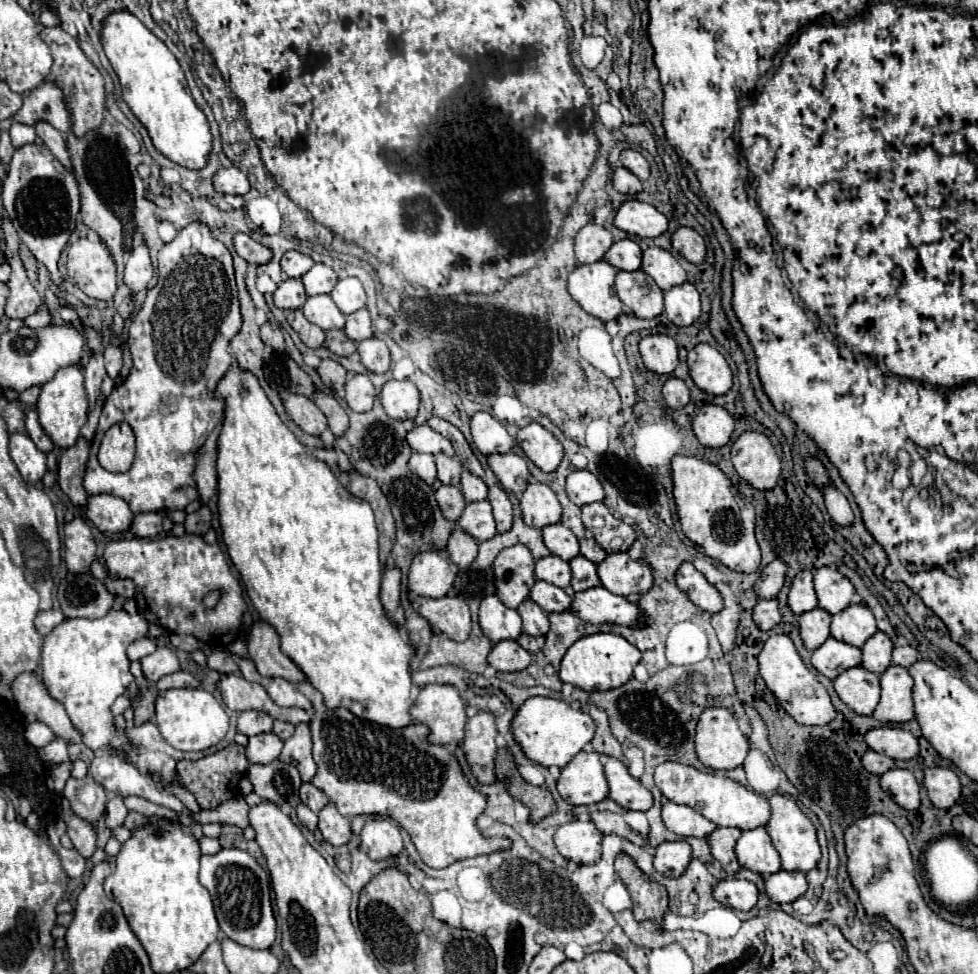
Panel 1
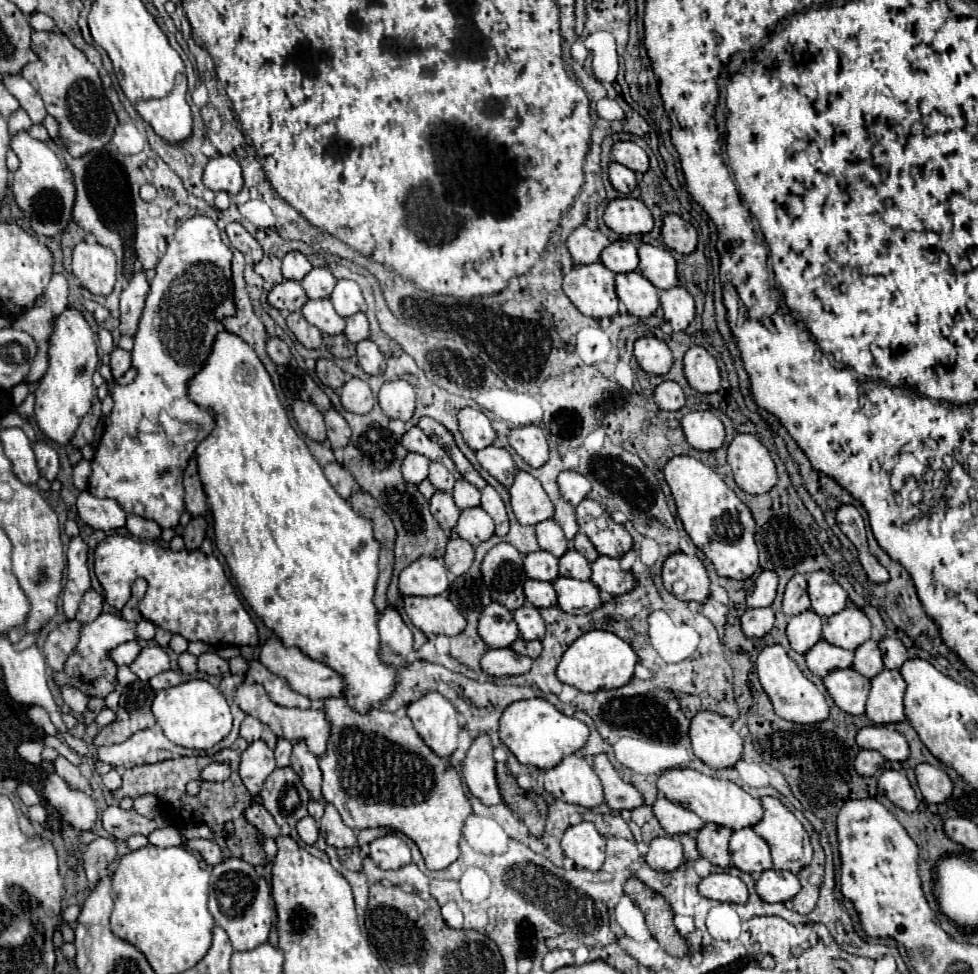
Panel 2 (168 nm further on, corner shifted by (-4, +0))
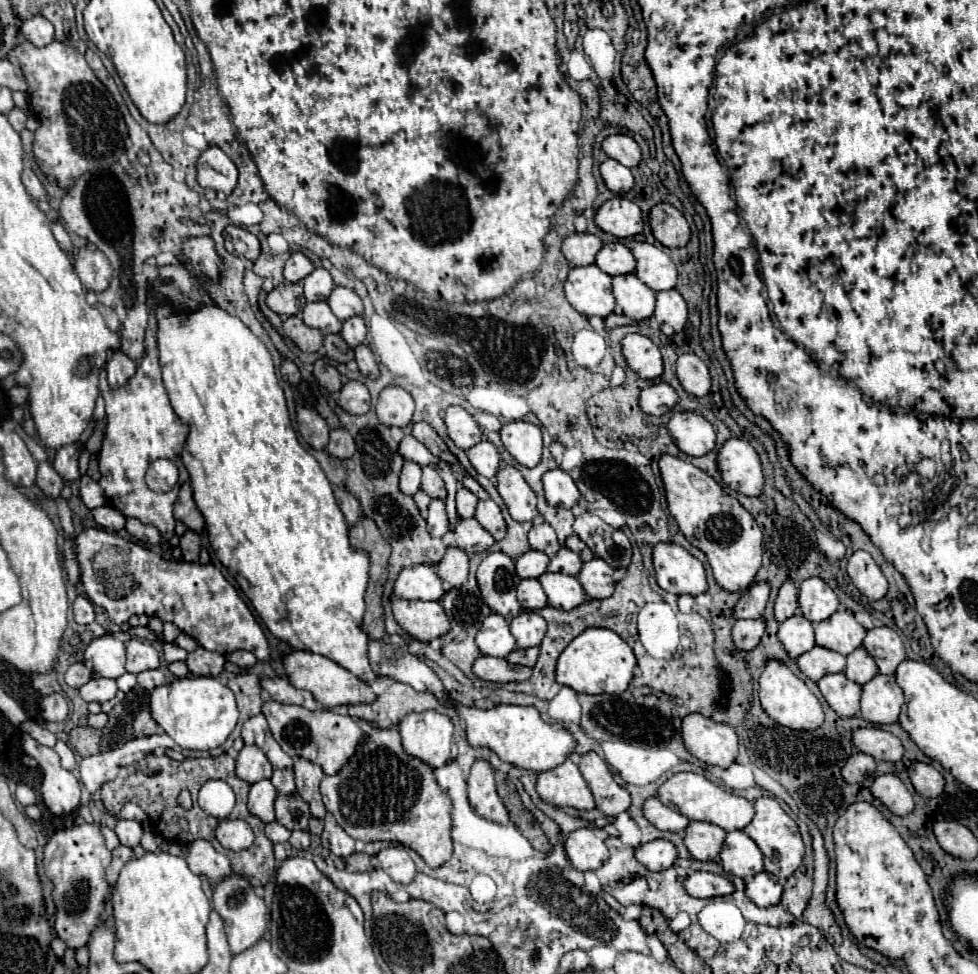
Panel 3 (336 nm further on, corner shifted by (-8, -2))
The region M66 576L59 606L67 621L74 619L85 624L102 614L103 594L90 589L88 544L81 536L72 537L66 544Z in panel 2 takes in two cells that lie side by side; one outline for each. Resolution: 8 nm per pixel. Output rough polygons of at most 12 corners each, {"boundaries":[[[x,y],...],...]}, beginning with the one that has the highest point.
{"boundaries":[[[81,536],[66,544],[66,576],[59,606],[75,619],[91,586],[88,544]],[[86,590],[75,619],[92,622],[102,614],[105,599],[96,590]]]}

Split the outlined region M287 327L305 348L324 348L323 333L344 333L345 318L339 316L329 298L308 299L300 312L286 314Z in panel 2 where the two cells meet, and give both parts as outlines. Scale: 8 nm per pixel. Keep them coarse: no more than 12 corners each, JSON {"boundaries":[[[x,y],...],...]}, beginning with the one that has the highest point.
{"boundaries":[[[329,298],[308,299],[302,315],[322,333],[344,333]],[[302,311],[286,314],[289,330],[305,348],[324,348],[323,333]]]}

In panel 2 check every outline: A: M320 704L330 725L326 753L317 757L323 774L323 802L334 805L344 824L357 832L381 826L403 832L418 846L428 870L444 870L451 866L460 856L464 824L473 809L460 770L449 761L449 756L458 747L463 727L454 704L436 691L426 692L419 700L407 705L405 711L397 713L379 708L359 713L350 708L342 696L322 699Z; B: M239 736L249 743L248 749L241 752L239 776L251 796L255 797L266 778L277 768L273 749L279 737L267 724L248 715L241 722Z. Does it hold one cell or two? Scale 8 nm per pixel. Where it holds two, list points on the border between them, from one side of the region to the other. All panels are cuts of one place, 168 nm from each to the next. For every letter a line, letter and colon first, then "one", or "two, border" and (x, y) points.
A: two, border (405, 711), (415, 731), (421, 738), (438, 755), (448, 758)
B: two, border (249, 743), (255, 739), (262, 739), (272, 749)

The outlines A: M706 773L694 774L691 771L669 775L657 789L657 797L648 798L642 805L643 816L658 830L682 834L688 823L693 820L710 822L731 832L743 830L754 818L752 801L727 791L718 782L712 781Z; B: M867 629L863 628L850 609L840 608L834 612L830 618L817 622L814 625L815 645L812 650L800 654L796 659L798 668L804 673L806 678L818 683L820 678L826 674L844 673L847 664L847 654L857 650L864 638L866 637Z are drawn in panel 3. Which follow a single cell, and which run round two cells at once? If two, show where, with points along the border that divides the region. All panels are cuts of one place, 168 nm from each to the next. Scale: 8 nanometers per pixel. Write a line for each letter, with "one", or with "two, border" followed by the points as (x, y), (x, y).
A: two, border (656, 798), (666, 805), (672, 805), (690, 820)
B: two, border (815, 645), (827, 647), (846, 656)

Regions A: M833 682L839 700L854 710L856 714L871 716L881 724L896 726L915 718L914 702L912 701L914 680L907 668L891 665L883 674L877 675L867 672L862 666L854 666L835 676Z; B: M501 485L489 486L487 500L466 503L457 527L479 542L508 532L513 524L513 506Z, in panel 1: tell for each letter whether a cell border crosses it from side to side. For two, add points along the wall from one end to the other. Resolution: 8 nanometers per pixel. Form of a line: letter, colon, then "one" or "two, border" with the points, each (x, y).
A: two, border (879, 675), (879, 699), (871, 715)
B: two, border (487, 498), (493, 515), (497, 532)

